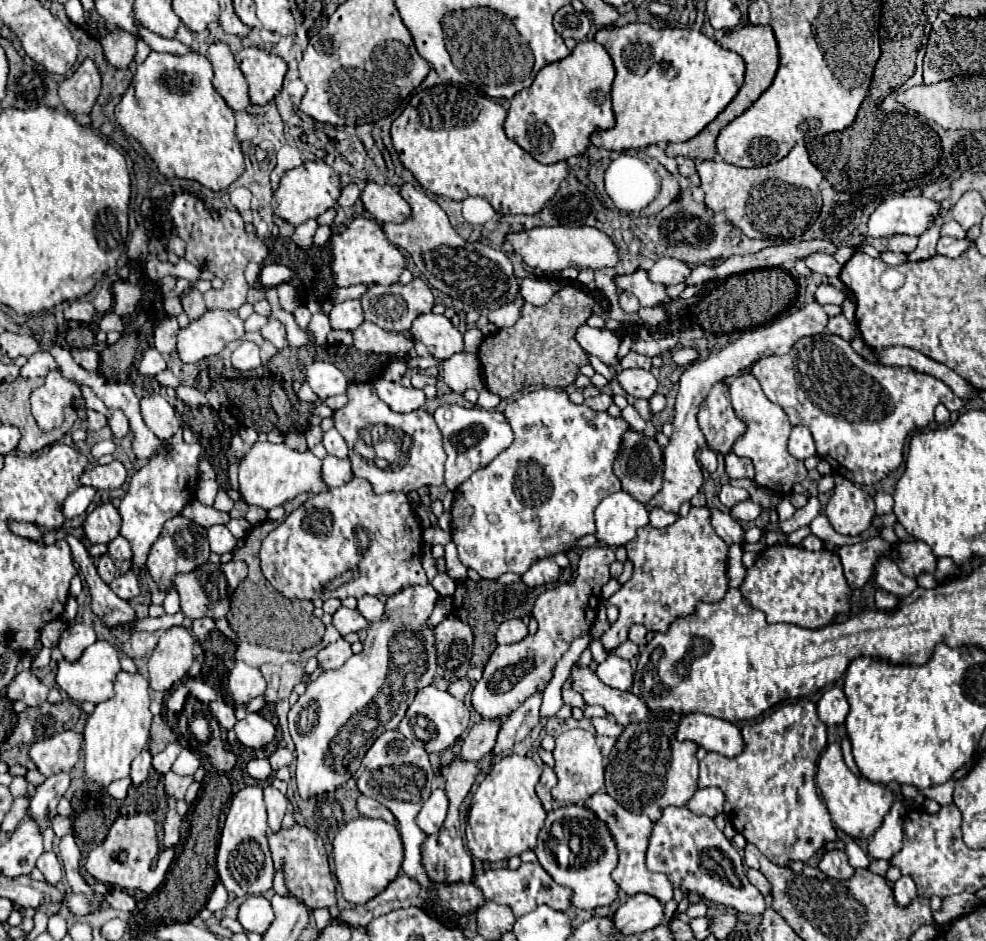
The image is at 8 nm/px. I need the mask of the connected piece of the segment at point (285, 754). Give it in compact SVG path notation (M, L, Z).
M277 748L267 760L269 760L269 764L271 764L273 770L279 770L283 766L289 766L289 762L293 760L293 754L287 748Z

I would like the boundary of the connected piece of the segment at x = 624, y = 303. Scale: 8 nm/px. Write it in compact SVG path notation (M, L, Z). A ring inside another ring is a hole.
M623 292L619 296L619 304L625 312L637 312L639 310L639 300L635 300L635 296L631 292Z

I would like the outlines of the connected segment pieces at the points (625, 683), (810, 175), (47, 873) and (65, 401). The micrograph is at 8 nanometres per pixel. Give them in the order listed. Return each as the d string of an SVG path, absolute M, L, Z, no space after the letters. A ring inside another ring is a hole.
M607 656L603 664L597 668L597 676L603 684L617 688L617 690L629 690L633 684L633 668L627 660L617 656Z
M799 142L783 160L769 164L769 166L739 168L739 166L721 162L721 160L707 160L697 166L697 174L701 178L701 188L705 192L705 206L713 210L715 214L723 212L725 218L749 238L765 238L777 244L783 244L795 238L799 240L807 232L807 228L811 228L811 224L817 220L821 212L819 184L823 180L823 174L811 164L803 142Z
M47 852L37 860L37 868L43 872L47 884L59 884L63 878L63 864L55 856L55 852Z
M59 370L49 372L45 384L33 391L30 396L31 413L39 428L45 432L59 428L63 423L63 408L73 406L75 398L79 396L79 386L63 378Z

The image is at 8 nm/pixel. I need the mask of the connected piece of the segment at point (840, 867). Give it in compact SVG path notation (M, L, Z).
M831 850L831 852L827 852L827 854L821 858L821 862L819 862L817 868L819 868L825 876L835 878L835 880L847 880L847 878L851 878L853 872L855 872L855 868L849 866L847 854L845 854L843 850Z

